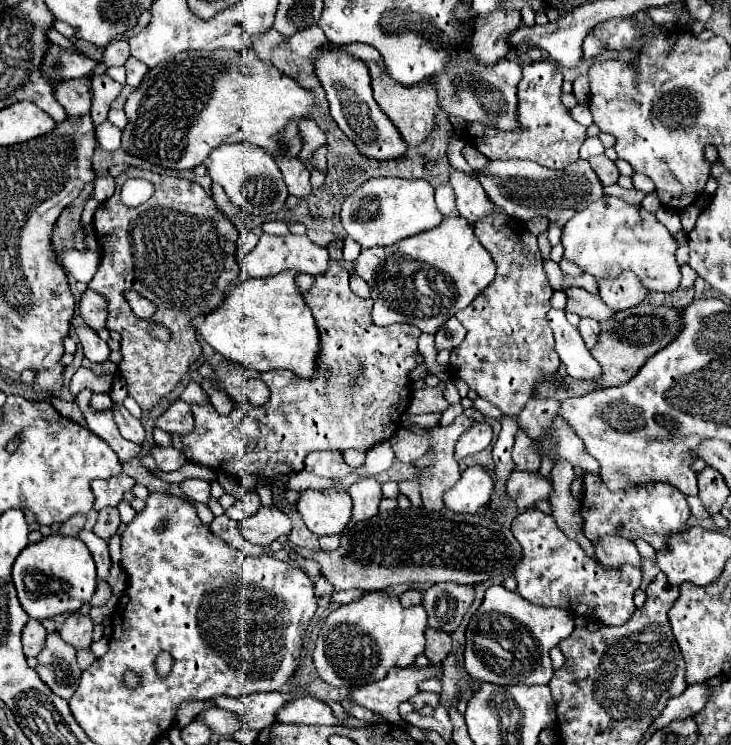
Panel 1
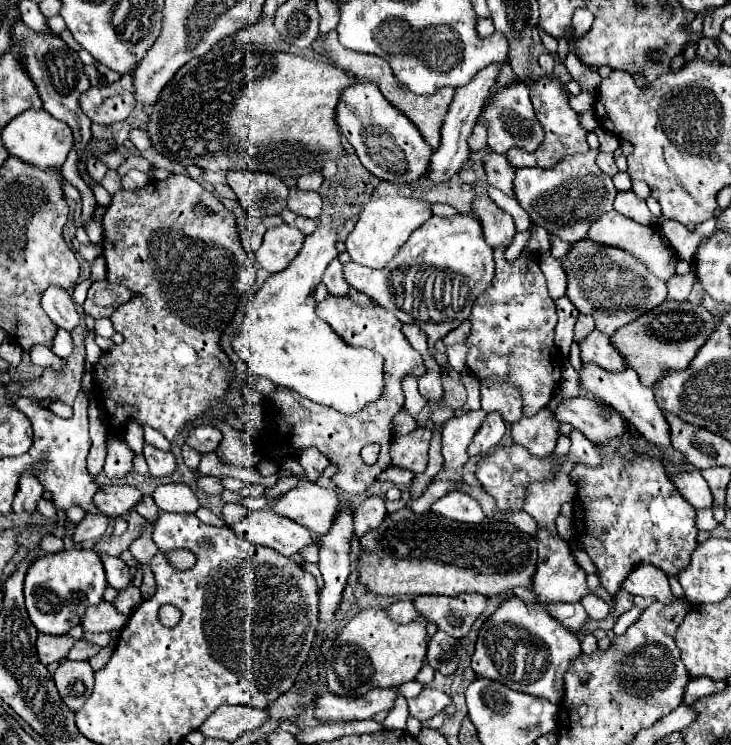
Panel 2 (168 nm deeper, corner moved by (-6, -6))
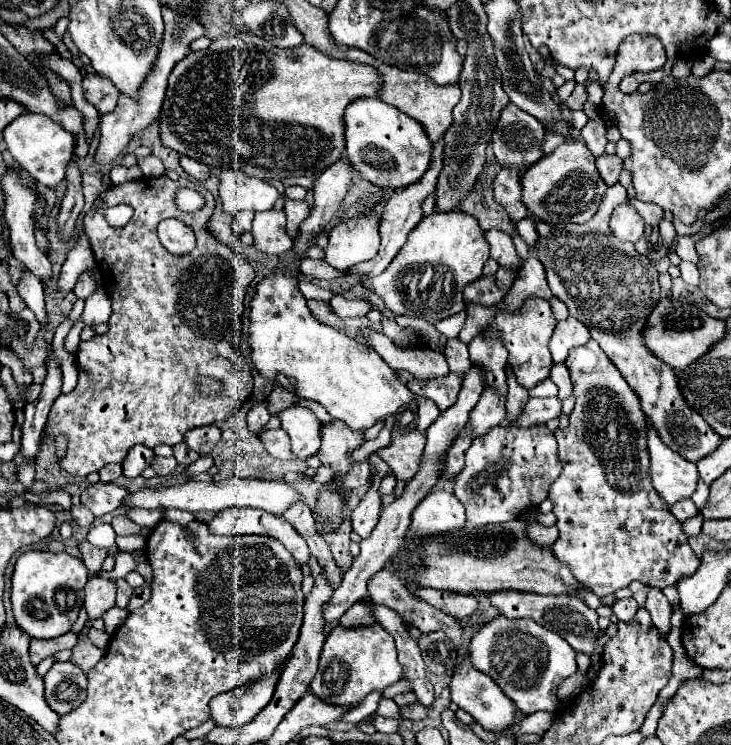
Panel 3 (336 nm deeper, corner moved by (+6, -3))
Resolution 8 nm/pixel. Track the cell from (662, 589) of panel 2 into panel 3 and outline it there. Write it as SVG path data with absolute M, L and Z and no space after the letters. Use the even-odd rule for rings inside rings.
M656 587L648 589L646 609L652 615L652 621L658 627L658 631L662 635L666 635L670 631L670 613L672 613L672 609L670 609L670 603L668 603L668 599L664 597L664 593L660 589L656 589Z

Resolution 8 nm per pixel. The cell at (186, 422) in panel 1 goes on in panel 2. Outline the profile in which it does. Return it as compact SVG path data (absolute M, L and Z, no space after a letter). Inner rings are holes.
M200 423L188 430L186 444L192 446L194 450L198 450L200 454L206 454L206 452L216 452L216 448L222 439L223 434L220 434L218 429L212 425Z

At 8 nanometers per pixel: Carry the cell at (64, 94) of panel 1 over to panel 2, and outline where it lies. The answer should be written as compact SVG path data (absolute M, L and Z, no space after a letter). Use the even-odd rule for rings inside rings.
M132 74L120 76L106 88L90 88L80 96L82 112L96 124L114 124L128 118L134 108Z

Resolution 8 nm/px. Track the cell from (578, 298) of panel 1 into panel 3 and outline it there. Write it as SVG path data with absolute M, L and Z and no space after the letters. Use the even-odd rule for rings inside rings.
M568 317L564 321L560 321L552 333L552 339L548 343L550 353L552 353L552 361L554 363L564 363L570 349L584 345L590 339L590 333L586 329L584 323L580 323L574 317Z

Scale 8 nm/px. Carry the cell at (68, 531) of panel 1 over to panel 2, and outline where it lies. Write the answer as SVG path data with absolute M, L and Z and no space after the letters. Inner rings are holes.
M86 514L84 520L76 526L74 542L86 542L86 540L100 538L106 532L108 522L110 522L110 518L104 516L104 514L96 514L96 516L88 516Z

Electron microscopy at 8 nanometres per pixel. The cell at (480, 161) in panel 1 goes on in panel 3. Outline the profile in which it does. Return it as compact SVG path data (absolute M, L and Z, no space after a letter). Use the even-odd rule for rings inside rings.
M502 167L494 179L494 199L500 203L514 223L522 221L528 211L520 201L520 173L514 167Z

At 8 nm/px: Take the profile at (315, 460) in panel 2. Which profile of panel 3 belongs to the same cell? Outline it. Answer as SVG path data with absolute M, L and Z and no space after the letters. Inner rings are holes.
M288 407L276 413L282 429L292 439L292 453L306 461L320 449L320 419L304 407Z

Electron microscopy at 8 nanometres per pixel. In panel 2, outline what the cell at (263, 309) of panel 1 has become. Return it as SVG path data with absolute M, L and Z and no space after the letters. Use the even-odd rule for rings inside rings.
M318 224L312 234L306 236L302 250L298 256L290 262L286 270L280 274L272 274L264 286L256 292L248 316L244 318L244 324L240 326L236 338L232 340L234 352L248 362L248 366L254 370L254 374L264 376L272 380L274 384L294 390L300 396L332 406L334 410L342 414L356 414L368 404L376 402L384 392L384 358L368 348L354 348L350 344L344 344L344 340L324 322L316 316L316 302L314 302L314 290L322 280L322 274L326 266L338 256L336 250L336 226L334 224Z

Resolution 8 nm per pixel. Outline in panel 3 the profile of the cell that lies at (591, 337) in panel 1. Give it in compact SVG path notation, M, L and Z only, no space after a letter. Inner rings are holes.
M590 339L586 345L572 349L566 359L570 379L574 385L576 405L570 413L570 425L558 429L558 455L564 469L556 483L552 483L548 497L554 501L554 515L558 517L558 541L554 543L554 555L568 563L572 575L598 597L616 593L628 587L632 581L642 581L646 585L664 589L676 585L682 575L692 575L700 559L688 545L688 537L682 531L682 523L672 517L668 503L652 489L650 483L650 459L644 433L644 413L640 409L636 393L628 387L616 365L606 357L600 345Z

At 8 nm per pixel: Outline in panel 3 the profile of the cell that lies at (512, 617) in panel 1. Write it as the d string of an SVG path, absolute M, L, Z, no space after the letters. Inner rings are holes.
M498 615L482 625L470 641L468 655L472 665L492 677L524 715L540 709L556 711L556 689L560 681L578 669L576 651L558 633L540 627L532 619L508 619L504 615Z

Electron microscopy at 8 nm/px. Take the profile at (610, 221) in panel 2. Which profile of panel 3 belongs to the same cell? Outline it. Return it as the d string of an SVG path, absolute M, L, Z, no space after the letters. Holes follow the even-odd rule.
M618 205L610 217L610 229L618 239L636 243L644 235L644 221L632 205Z

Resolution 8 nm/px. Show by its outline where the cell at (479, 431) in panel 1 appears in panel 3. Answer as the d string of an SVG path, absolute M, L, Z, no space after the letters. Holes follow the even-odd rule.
M486 389L478 401L478 405L472 409L470 419L466 423L466 433L470 433L474 439L486 435L492 427L500 425L506 419L504 399L496 397L492 389Z

